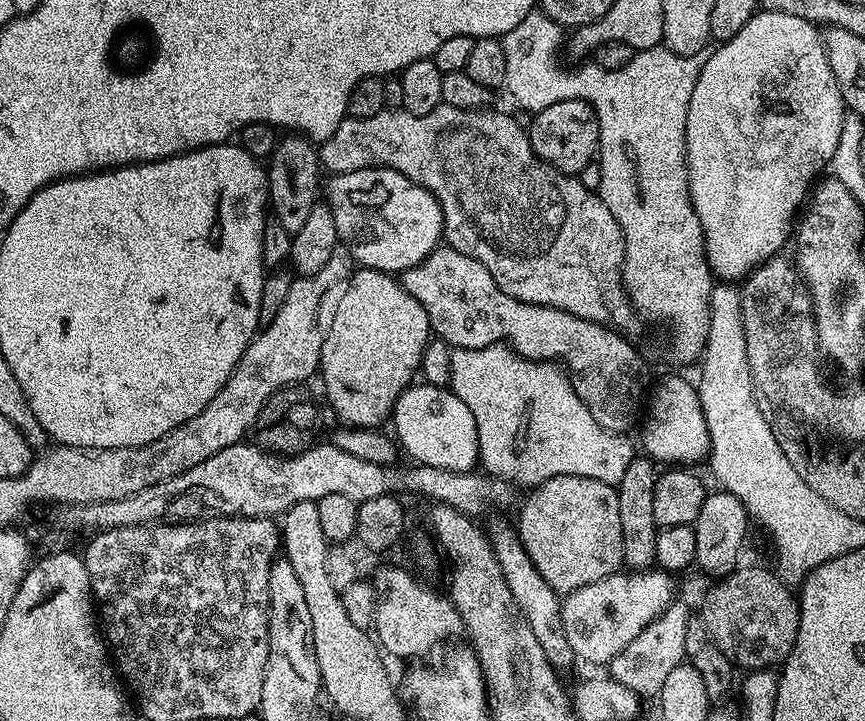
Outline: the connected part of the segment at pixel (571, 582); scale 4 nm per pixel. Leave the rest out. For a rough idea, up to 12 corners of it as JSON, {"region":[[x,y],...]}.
{"region":[[555,476],[518,535],[557,594],[621,571],[617,489]]}

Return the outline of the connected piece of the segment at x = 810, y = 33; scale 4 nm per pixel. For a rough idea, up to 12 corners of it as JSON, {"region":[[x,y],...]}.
{"region":[[757,11],[686,114],[713,277],[777,255],[846,109],[821,29]]}

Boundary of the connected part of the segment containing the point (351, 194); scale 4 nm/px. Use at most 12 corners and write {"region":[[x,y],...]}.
{"region":[[389,168],[338,172],[326,203],[360,268],[402,274],[442,210]]}

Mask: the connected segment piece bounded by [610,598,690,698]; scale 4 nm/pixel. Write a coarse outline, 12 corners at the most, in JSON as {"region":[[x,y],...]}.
{"region":[[680,598],[612,659],[611,679],[659,697],[685,663]]}

